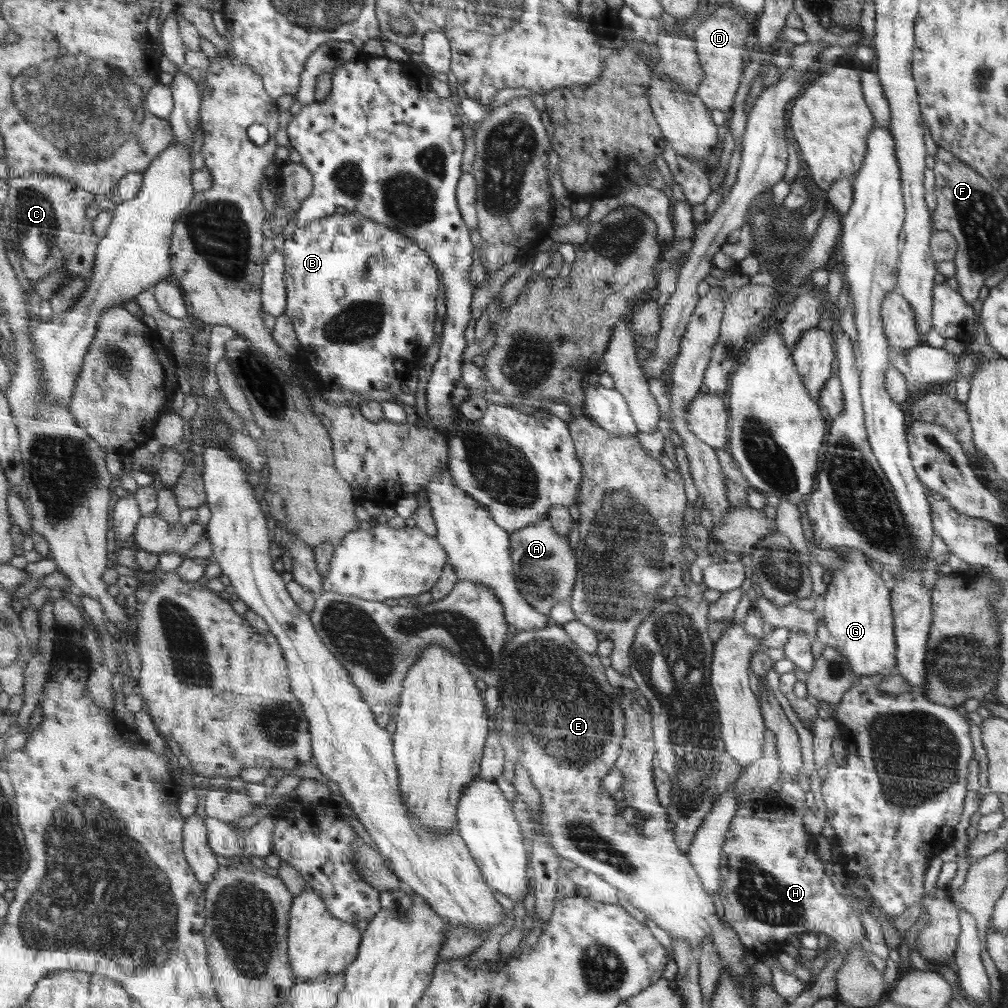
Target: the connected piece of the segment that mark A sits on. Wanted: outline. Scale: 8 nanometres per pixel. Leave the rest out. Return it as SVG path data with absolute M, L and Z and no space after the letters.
M549 519L509 533L512 543L513 571L524 597L538 612L550 614L556 603L568 603L577 573L576 557L569 540L559 534Z

